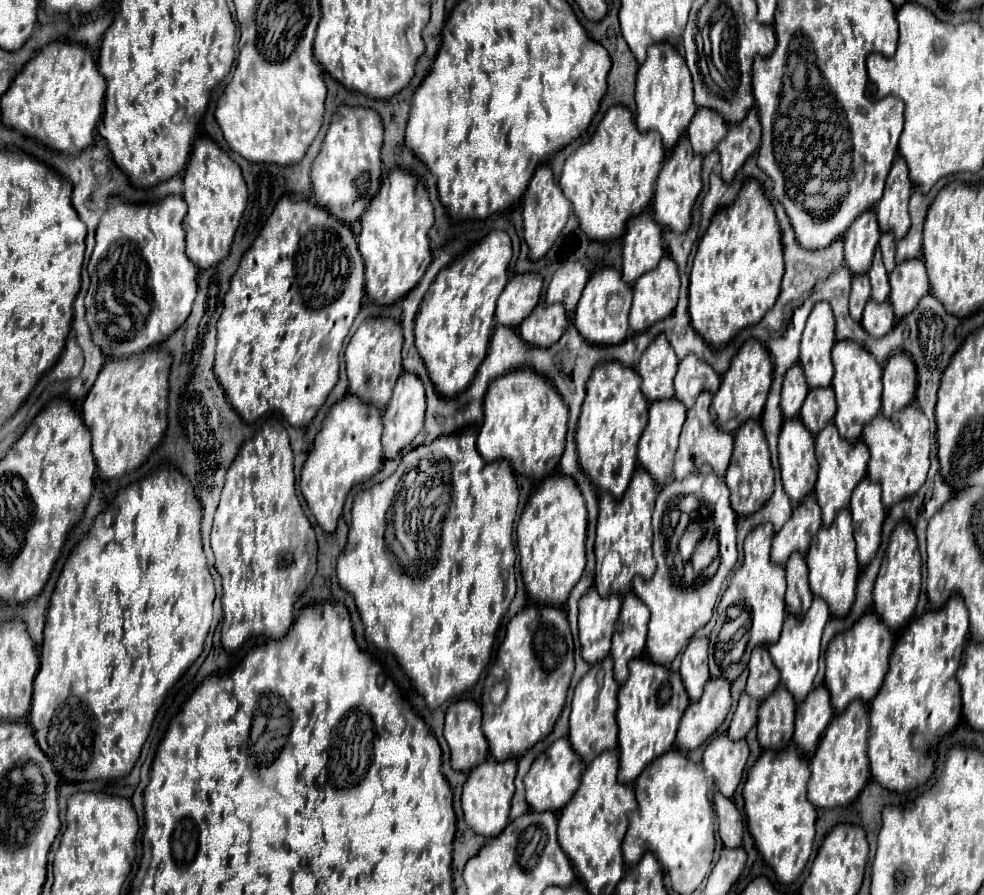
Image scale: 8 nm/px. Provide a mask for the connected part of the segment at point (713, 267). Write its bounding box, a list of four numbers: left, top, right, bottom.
[690,180,782,348]

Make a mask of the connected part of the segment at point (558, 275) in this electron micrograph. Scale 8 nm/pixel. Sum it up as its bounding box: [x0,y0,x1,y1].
[544,262,588,316]

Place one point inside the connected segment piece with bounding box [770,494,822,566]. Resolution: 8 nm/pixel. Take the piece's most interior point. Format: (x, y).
(795, 536)

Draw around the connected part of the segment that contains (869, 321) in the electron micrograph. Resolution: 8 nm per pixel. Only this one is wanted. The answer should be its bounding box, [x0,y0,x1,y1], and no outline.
[860,300,896,338]

